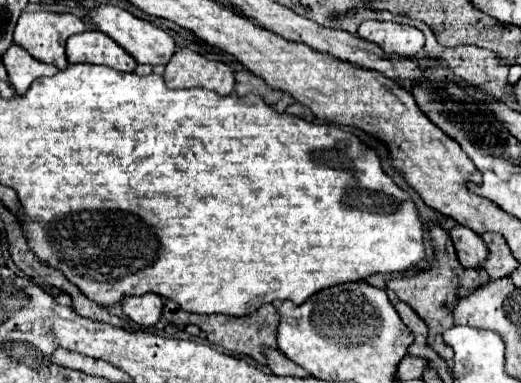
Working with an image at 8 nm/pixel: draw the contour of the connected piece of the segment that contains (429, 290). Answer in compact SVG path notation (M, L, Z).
M434 226L430 230L432 240L434 240L434 250L436 250L436 262L420 272L418 276L404 276L404 278L390 278L388 280L388 288L404 302L408 302L412 306L412 310L426 322L428 326L428 344L444 344L442 334L444 330L452 328L452 308L456 306L456 302L464 296L470 296L478 286L480 286L480 278L478 278L478 270L468 270L460 264L456 250L452 246L450 236L440 228Z

